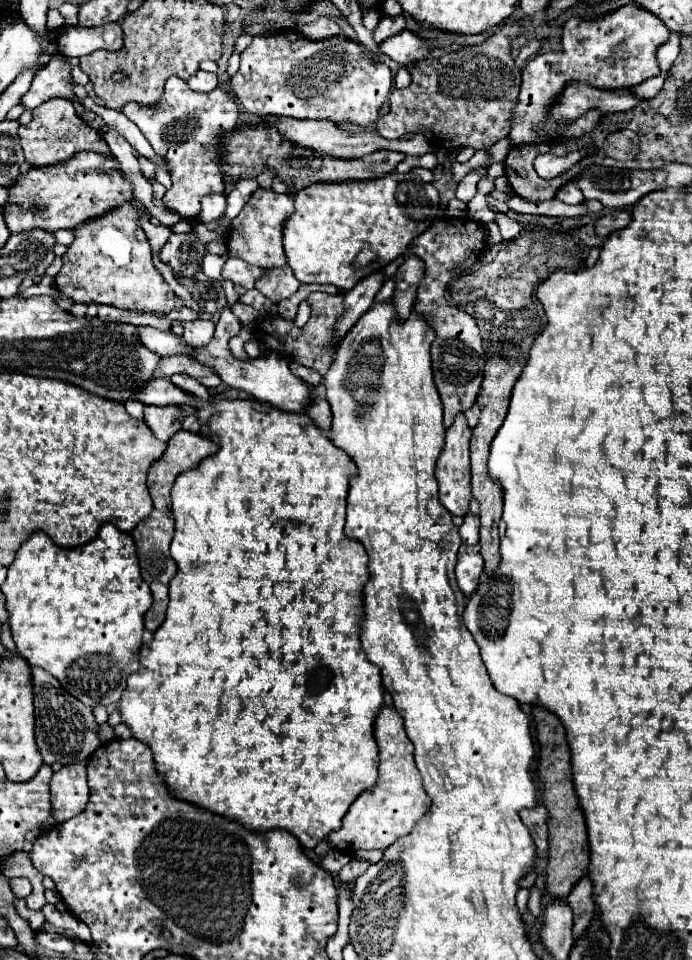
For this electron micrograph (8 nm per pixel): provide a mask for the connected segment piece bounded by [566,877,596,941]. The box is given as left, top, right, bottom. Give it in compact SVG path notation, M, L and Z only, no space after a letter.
M588 877L578 881L578 885L568 895L566 903L574 913L574 941L578 941L584 935L584 929L588 929L596 911L596 905L592 901L592 883Z

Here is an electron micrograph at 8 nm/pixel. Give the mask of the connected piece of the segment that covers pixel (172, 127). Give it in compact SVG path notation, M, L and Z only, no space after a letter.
M172 76L164 87L164 97L160 99L158 105L142 107L142 105L126 105L124 107L124 115L130 117L138 129L144 133L144 137L150 141L150 145L154 147L154 151L158 155L162 155L166 159L166 163L172 169L172 187L166 191L162 203L170 209L176 211L182 219L196 219L200 213L200 199L208 193L224 193L224 179L222 179L222 171L218 165L218 151L216 151L216 141L206 141L206 139L216 139L220 133L232 131L236 127L238 115L240 115L240 107L236 103L236 99L228 93L226 87L216 87L210 93L200 93L192 91L186 81Z

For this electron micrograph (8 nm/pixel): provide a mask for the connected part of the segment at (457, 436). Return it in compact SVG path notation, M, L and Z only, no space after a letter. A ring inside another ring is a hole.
M460 413L456 415L452 427L446 431L446 445L444 451L436 463L436 479L440 485L440 503L448 509L448 513L464 517L468 513L468 505L472 499L472 487L470 487L470 457L468 457L468 445L470 445L472 429L466 423L466 417Z

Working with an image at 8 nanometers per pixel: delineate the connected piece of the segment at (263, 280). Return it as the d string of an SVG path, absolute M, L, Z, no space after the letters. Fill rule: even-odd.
M288 265L266 269L264 277L260 277L260 281L256 281L256 289L274 303L280 303L280 301L288 299L290 295L294 295L300 285L302 283L296 281L296 277L294 277L292 269L288 269Z

